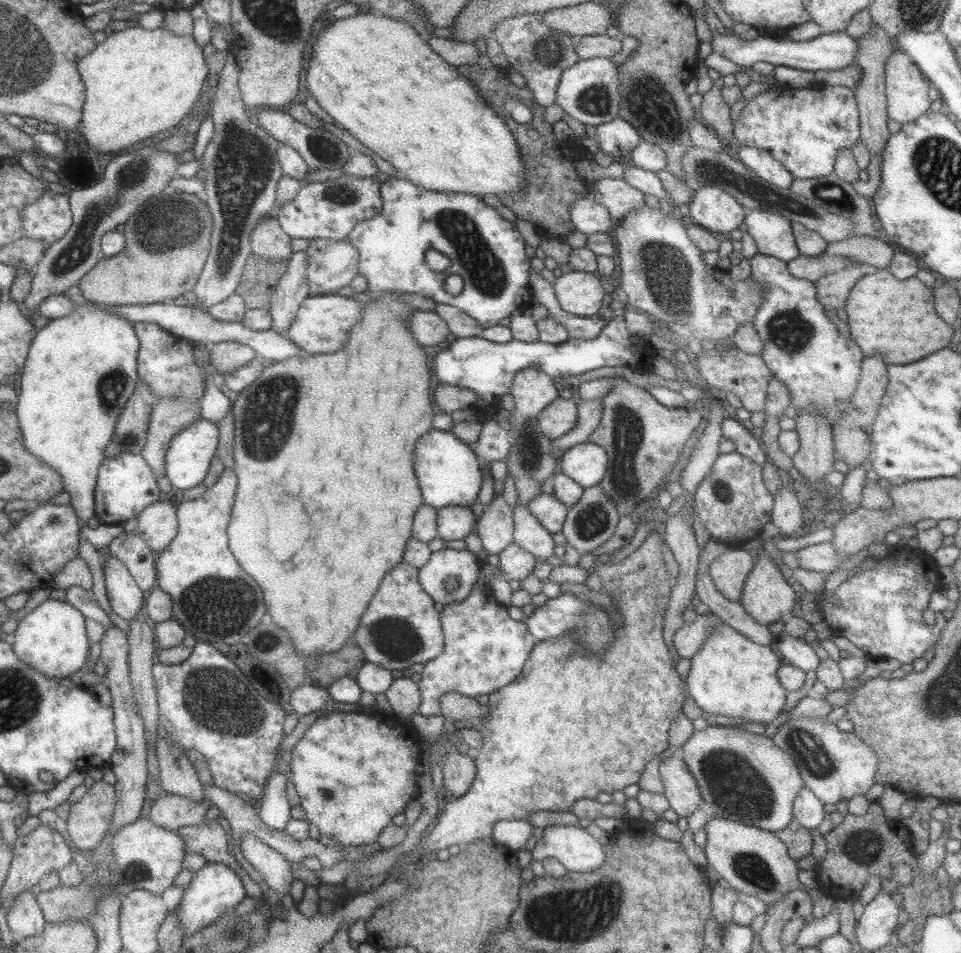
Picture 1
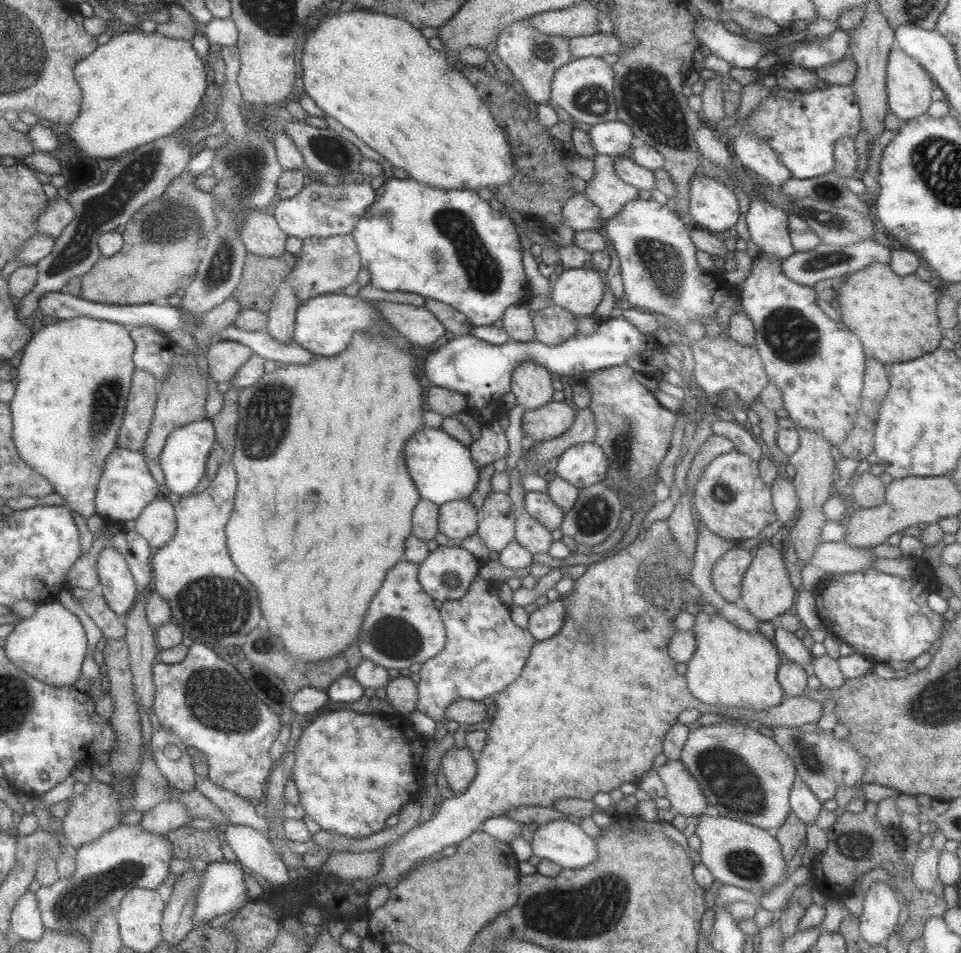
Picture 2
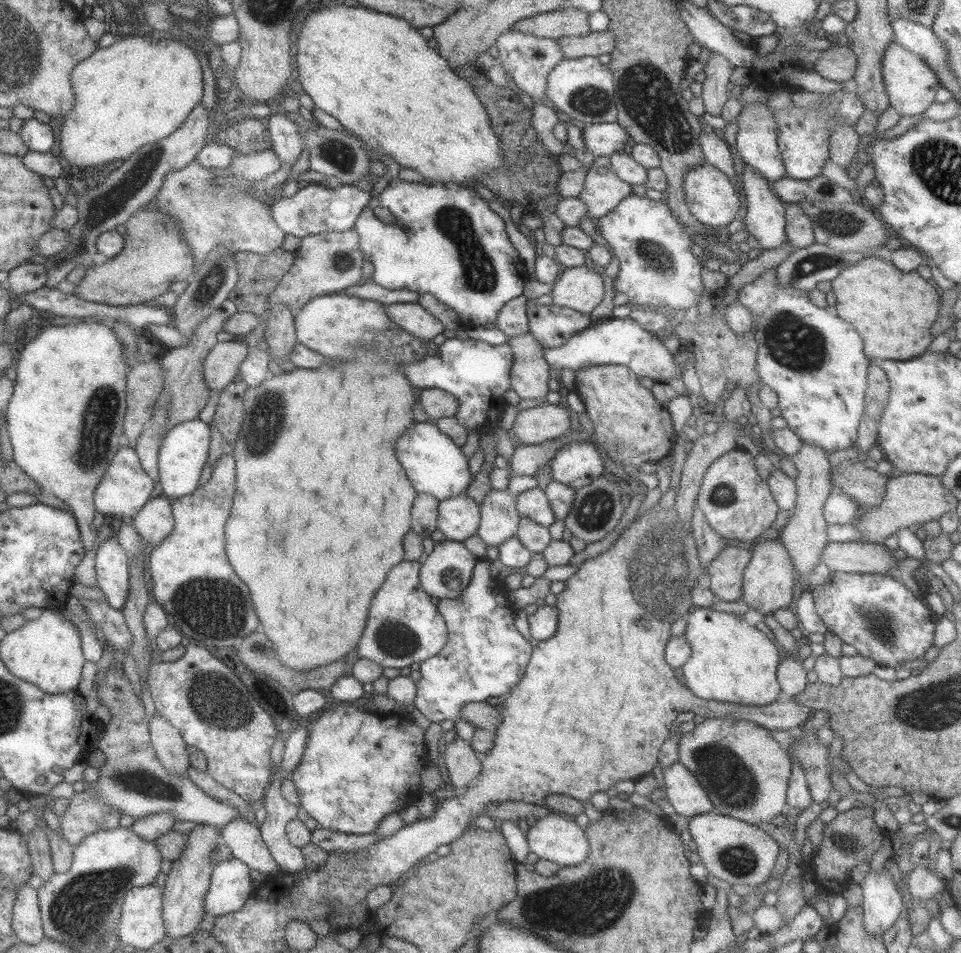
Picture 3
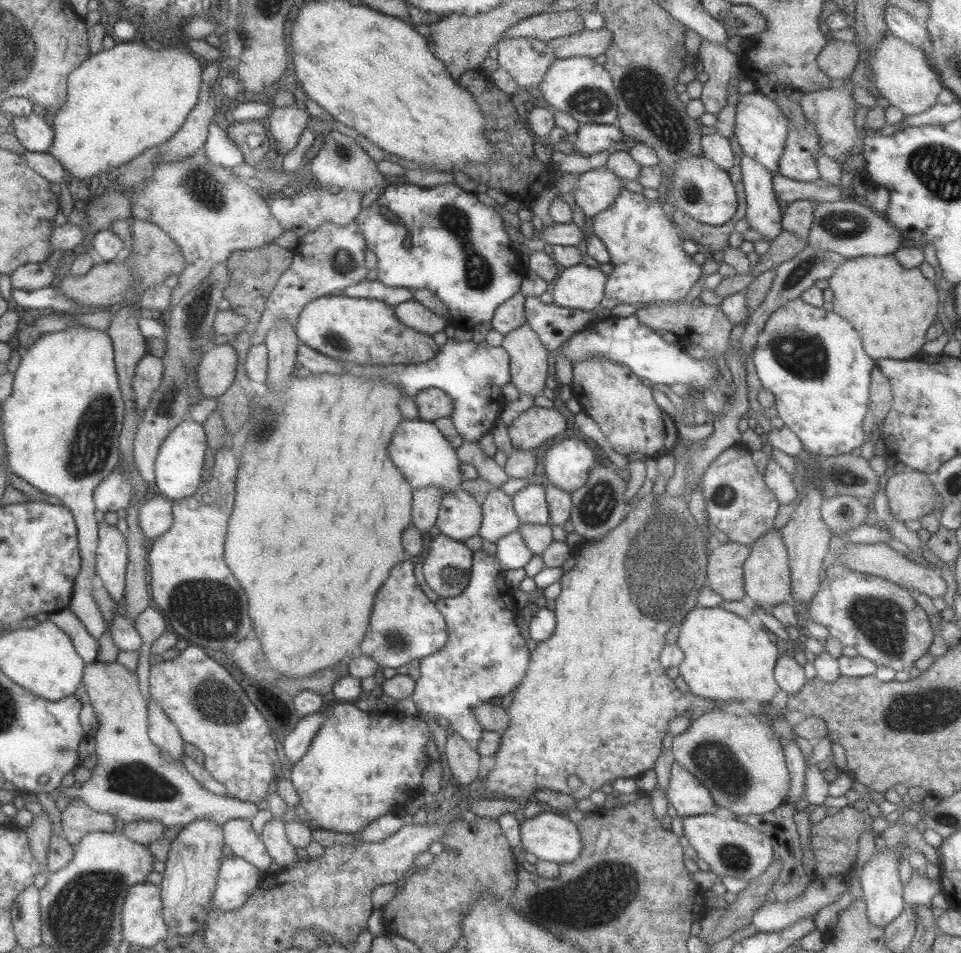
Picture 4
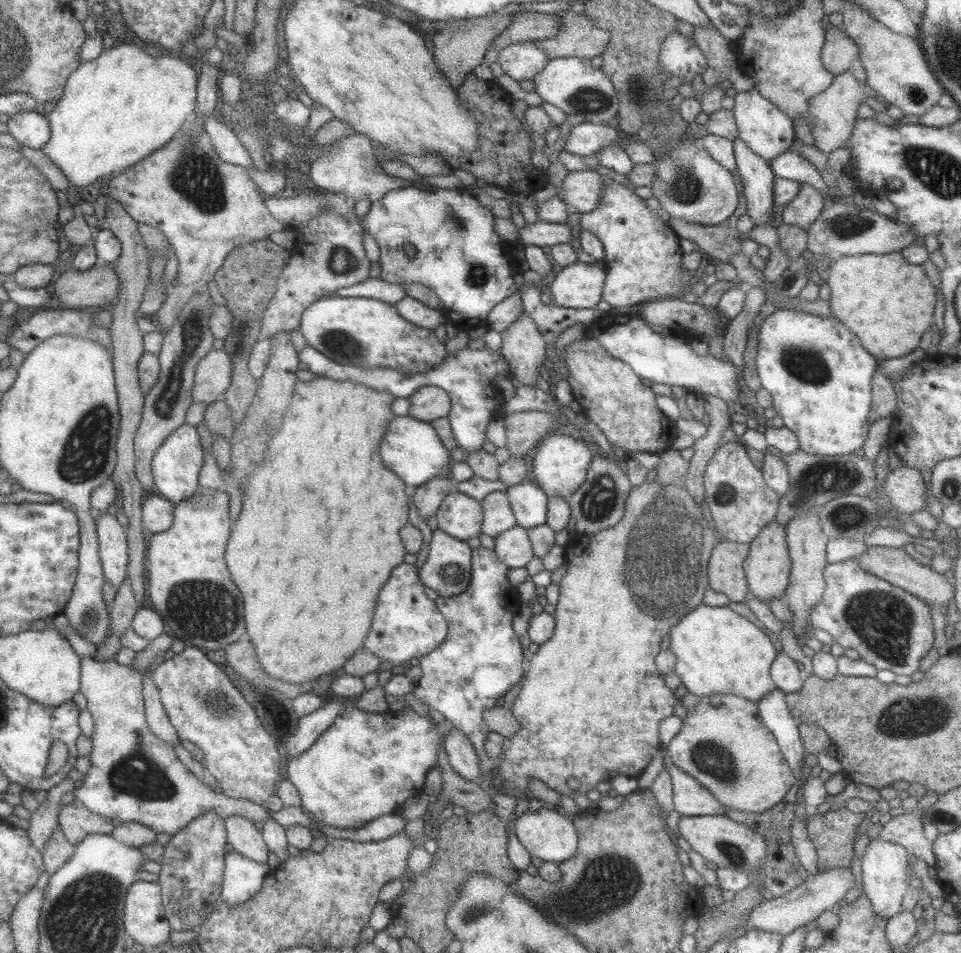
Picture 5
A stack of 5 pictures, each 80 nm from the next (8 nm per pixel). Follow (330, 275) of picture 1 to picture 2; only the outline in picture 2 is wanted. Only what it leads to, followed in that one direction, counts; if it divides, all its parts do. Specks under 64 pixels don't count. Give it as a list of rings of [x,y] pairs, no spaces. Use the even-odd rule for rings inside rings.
[[[353,234],[332,235],[324,237],[309,237],[303,240],[302,251],[296,255],[296,264],[293,271],[288,274],[297,284],[295,292],[300,304],[310,298],[328,293],[342,292],[343,288],[354,284],[362,266],[358,253],[358,246],[354,242]]]

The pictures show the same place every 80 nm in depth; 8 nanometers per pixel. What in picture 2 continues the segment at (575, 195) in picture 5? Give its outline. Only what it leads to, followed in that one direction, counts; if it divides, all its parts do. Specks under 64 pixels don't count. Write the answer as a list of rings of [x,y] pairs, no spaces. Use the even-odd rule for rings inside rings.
[[[596,155],[594,163],[594,178],[587,182],[582,193],[599,208],[601,218],[608,220],[618,214],[626,203],[638,199],[639,190],[616,176],[614,158]]]

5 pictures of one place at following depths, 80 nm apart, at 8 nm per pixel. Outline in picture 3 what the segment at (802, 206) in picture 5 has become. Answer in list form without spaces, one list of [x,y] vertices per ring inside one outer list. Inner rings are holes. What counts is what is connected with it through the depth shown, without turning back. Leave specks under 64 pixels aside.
[[[790,203],[786,207],[785,231],[795,249],[808,248],[817,242],[812,219],[804,212],[800,203]]]

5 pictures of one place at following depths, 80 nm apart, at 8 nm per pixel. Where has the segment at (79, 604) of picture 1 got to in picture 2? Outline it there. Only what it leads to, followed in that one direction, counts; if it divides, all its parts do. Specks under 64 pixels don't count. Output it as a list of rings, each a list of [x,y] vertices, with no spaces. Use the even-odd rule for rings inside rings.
[[[74,588],[72,595],[76,602],[82,606],[84,612],[96,623],[106,639],[125,639],[126,626],[123,616],[113,612],[102,594],[98,590],[84,590]]]

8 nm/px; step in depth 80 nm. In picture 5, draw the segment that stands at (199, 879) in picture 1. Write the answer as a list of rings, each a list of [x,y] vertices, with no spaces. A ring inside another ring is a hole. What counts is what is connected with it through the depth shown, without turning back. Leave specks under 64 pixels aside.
[[[234,849],[225,854],[221,899],[230,906],[250,900],[272,874],[268,863],[256,862]]]

